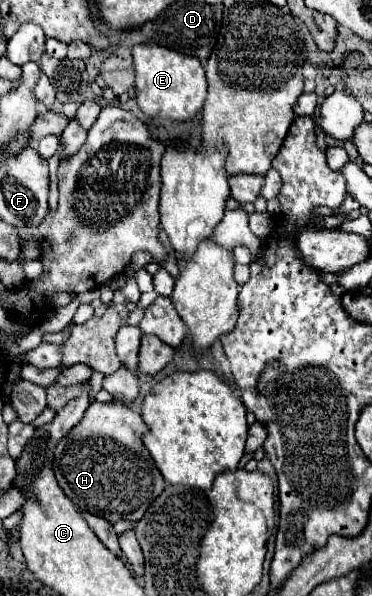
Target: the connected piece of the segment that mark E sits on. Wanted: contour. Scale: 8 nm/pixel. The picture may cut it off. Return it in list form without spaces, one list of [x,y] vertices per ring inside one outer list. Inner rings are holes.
[[[138,44],[132,54],[136,68],[136,100],[146,116],[162,116],[174,122],[184,122],[202,112],[206,100],[206,78],[198,58],[184,56],[158,44]]]

